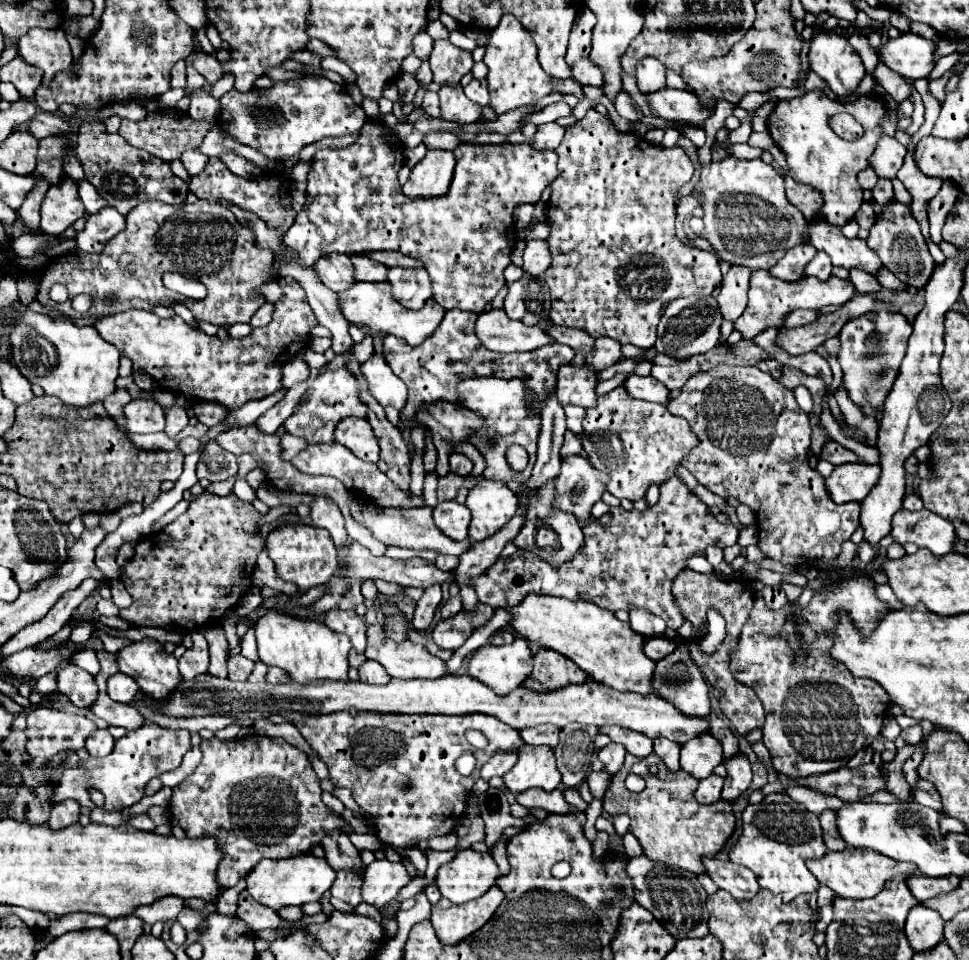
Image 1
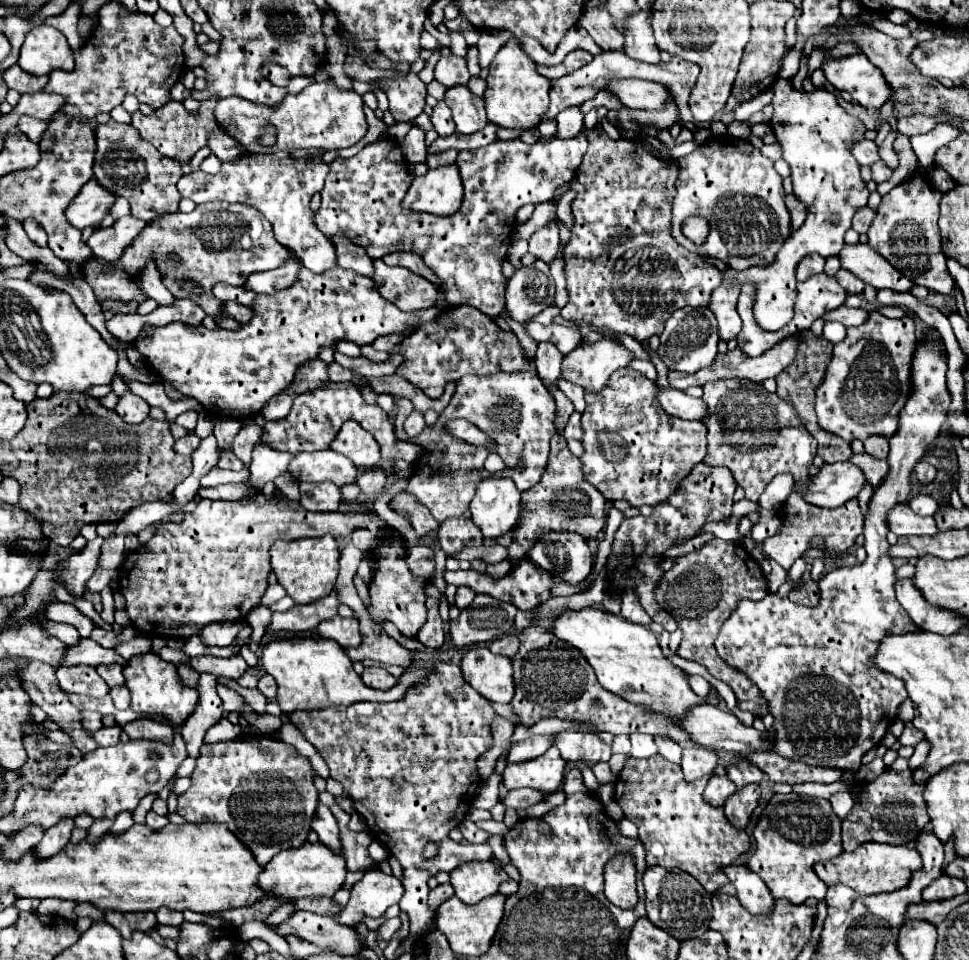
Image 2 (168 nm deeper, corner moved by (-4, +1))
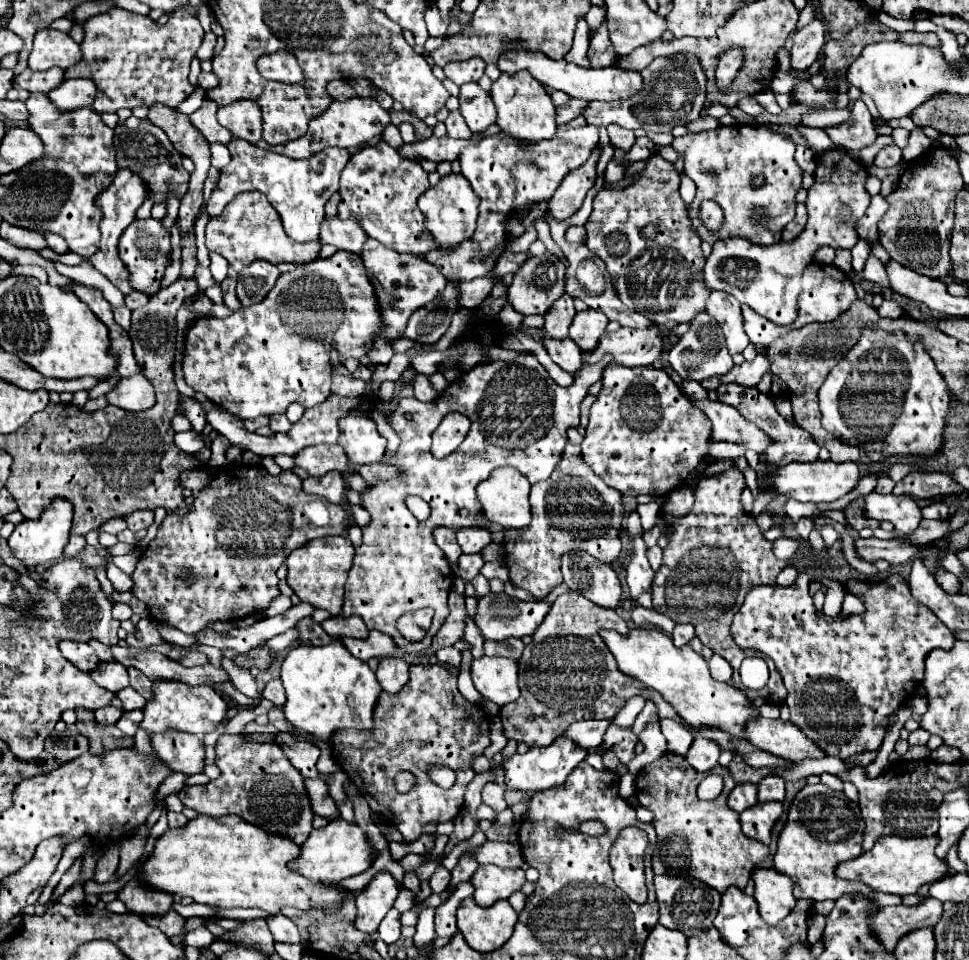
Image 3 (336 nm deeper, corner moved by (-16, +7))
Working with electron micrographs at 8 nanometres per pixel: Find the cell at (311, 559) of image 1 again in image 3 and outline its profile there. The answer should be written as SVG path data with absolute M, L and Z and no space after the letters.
M330 536L330 538L316 538L286 556L284 564L288 568L286 582L288 586L298 594L302 602L312 604L314 608L328 610L332 616L338 616L342 612L342 600L344 600L344 584L348 570L352 568L354 558L354 546L346 536Z

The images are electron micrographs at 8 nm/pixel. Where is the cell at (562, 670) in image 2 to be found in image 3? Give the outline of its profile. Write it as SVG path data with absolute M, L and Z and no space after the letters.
M568 590L566 594L556 598L550 612L532 634L532 642L526 644L524 654L518 660L522 696L520 700L506 704L500 710L506 738L524 742L528 746L548 746L556 740L556 736L560 736L560 732L564 732L568 724L572 724L572 720L614 720L614 716L632 696L642 696L656 704L660 720L670 718L680 722L692 736L702 736L718 742L722 750L730 750L748 766L770 770L794 766L794 762L762 752L760 748L748 744L748 740L736 740L720 728L692 728L688 722L680 720L680 716L676 716L676 710L660 696L660 692L648 690L644 688L644 684L636 684L636 680L628 680L628 676L618 672L614 656L598 636L600 628L612 628L620 634L628 632L628 624L614 610L596 606L580 592Z

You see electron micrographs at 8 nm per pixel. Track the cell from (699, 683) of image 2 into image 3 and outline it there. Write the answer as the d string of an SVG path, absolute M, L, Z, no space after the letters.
M714 654L714 656L710 658L708 666L710 666L710 674L712 674L714 680L718 680L718 682L730 682L730 678L732 678L732 668L730 668L730 664L728 664L722 656L716 656L716 654Z

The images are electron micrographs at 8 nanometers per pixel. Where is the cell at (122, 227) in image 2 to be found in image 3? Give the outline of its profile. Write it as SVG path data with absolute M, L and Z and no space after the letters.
M152 217L146 218L146 220L134 220L120 236L118 252L120 252L122 262L130 270L130 284L138 292L144 292L148 296L156 294L156 290L160 288L160 278L164 276L164 268L170 262L170 236L166 234L162 222L158 222Z

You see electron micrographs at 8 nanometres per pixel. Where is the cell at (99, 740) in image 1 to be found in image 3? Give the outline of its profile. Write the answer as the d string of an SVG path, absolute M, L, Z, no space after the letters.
M132 710L132 712L124 712L124 716L116 722L116 726L118 726L124 734L134 736L136 730L138 730L138 726L140 726L140 722L142 722L142 710Z

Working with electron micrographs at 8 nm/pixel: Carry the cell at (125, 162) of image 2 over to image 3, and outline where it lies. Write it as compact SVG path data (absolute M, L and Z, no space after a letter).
M130 116L124 122L118 122L118 126L114 128L114 150L116 150L118 168L128 168L136 172L146 182L150 200L154 204L166 202L170 192L182 198L184 192L188 190L190 174L182 168L182 154L174 148L168 136L160 128L156 128L152 122L140 120L134 116Z

